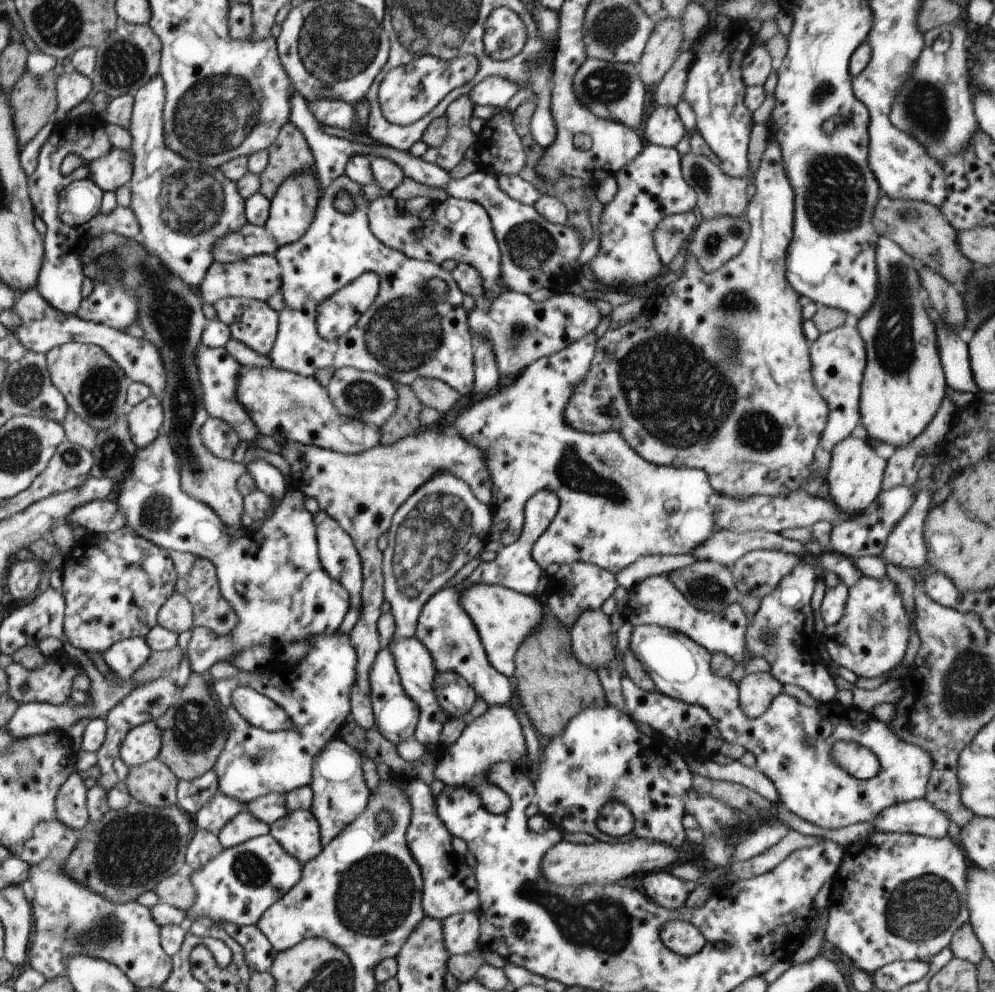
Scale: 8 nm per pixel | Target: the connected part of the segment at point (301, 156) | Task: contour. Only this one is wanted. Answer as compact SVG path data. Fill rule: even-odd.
M287 122L281 126L277 140L269 146L269 162L267 168L259 174L259 194L263 194L269 202L283 182L295 174L313 174L315 160L307 146L305 136L295 128L295 124Z

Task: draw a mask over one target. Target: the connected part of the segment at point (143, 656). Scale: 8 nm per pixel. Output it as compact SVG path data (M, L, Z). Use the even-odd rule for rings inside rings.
M129 638L111 646L103 654L103 660L111 668L111 672L119 676L121 682L125 682L127 678L131 678L135 670L139 670L139 666L145 664L149 654L151 654L151 648L147 646L145 638Z

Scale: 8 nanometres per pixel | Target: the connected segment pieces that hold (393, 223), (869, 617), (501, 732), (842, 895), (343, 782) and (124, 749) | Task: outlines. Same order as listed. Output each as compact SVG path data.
M389 194L379 196L367 208L367 220L371 234L389 246L391 250L403 252L407 258L421 260L421 262L435 262L437 266L443 260L455 260L457 264L473 266L479 276L483 278L483 294L497 296L507 292L499 282L501 274L501 252L491 228L491 218L487 210L483 210L477 202L447 198L443 202L435 202L425 206L417 216L405 214L403 210L395 208L395 200Z
M863 576L853 588L849 588L843 618L835 626L827 626L823 636L827 654L835 666L851 670L857 678L875 678L901 664L909 636L907 632L909 620L895 586L887 578L873 580Z
M511 704L489 706L485 710L485 714L481 714L479 718L467 722L465 730L455 740L455 744L447 746L443 760L435 762L433 776L435 776L435 780L443 782L443 786L467 788L467 790L475 792L481 798L483 806L489 812L499 816L499 814L505 814L509 810L511 800L499 786L489 782L491 768L495 764L501 764L501 762L521 766L521 760L525 758L525 754L527 754L527 742L525 742L523 728L517 720L517 714L515 714L513 706Z
M875 832L855 846L843 848L843 858L831 880L831 894L823 918L823 942L833 944L851 960L853 968L867 974L893 962L929 962L951 944L953 934L969 920L967 866L953 838L925 838L915 834Z
M341 738L331 740L313 762L313 780L311 780L311 814L319 822L321 844L327 846L343 828L347 828L369 804L369 790L363 782L361 774L361 752L353 750L353 746L345 746Z
M145 722L143 726L135 726L129 730L129 734L123 738L119 746L121 760L133 768L141 766L149 760L155 760L161 750L161 732L155 726L155 722Z

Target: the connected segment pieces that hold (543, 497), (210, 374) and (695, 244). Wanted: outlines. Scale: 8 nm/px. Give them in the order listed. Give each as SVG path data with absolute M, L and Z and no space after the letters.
M541 490L537 494L533 494L525 504L523 504L523 530L521 530L521 536L509 544L509 546L503 546L497 556L491 560L491 562L481 562L473 572L471 576L465 580L465 584L471 580L471 584L487 584L487 586L505 586L509 590L515 590L515 592L521 592L525 596L533 596L537 586L539 586L539 580L541 580L541 574L543 570L535 564L535 560L531 558L531 550L533 550L533 544L537 542L537 538L549 528L551 520L555 518L557 514L557 508L559 508L559 498L553 490Z
M197 346L197 354L195 354L195 366L197 366L197 374L199 374L199 384L203 390L203 406L209 414L209 418L221 418L225 420L229 426L233 426L233 430L239 434L241 440L251 440L257 434L251 416L243 410L243 406L235 400L235 384L237 384L237 374L241 364L227 354L225 348L207 348L207 346Z
M713 218L699 220L687 246L695 254L705 272L721 268L727 260L737 256L749 236L749 222L741 218Z

